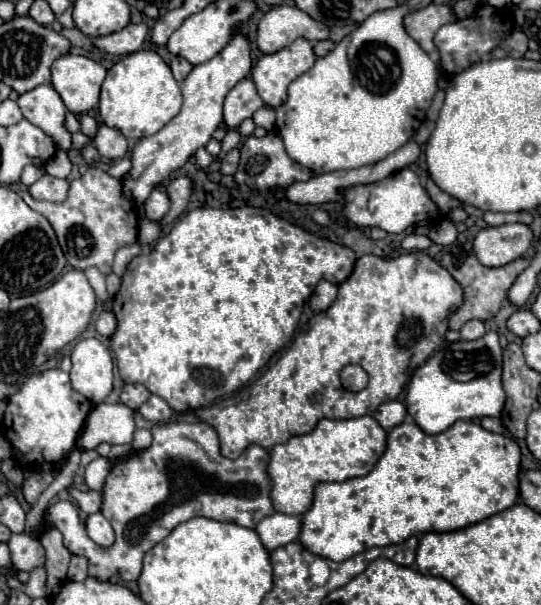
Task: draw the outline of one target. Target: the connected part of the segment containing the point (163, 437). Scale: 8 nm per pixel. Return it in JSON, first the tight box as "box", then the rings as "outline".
{"box":[46,422,274,582],"outline":[[[204,422],[156,424],[152,436],[150,448],[134,452],[128,462],[114,462],[106,478],[102,514],[116,532],[112,548],[100,548],[88,538],[72,502],[58,502],[46,510],[46,520],[62,532],[64,546],[72,554],[88,558],[88,574],[98,580],[108,580],[110,576],[120,576],[128,582],[138,580],[144,554],[192,516],[206,516],[254,528],[262,518],[274,512],[272,498],[268,496],[270,452],[262,446],[252,444],[240,458],[228,460],[220,454],[216,430]]]}

